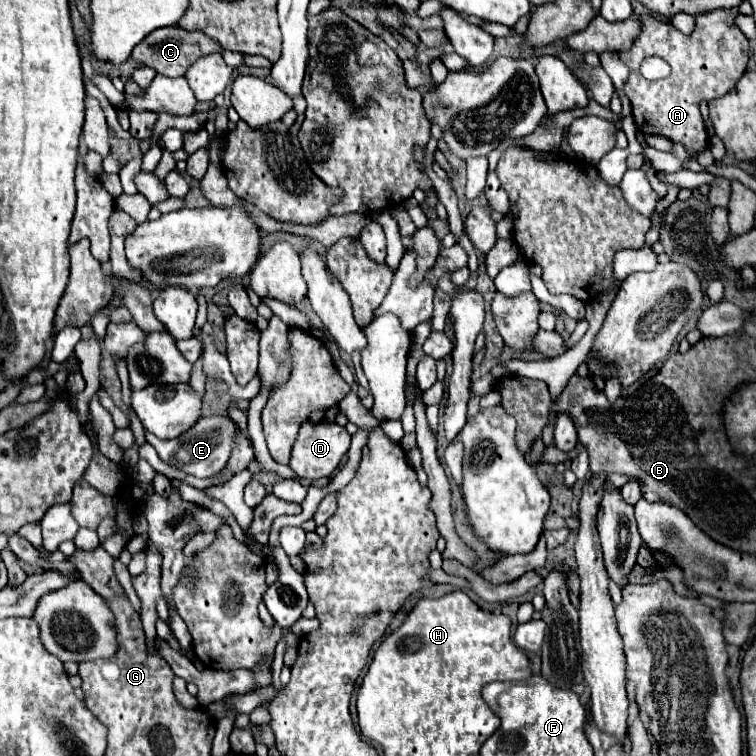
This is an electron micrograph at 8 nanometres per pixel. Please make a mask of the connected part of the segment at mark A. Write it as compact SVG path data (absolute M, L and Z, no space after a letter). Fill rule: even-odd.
M736 9L700 13L696 15L696 29L690 35L672 31L668 21L642 17L644 29L640 37L634 41L632 49L620 53L620 57L630 67L630 79L624 91L632 103L634 121L644 135L662 135L672 143L684 145L690 155L696 155L700 149L710 145L698 105L700 101L712 101L714 97L728 93L746 71L750 55L750 41L734 25L736 15ZM652 55L666 59L672 67L672 73L666 79L648 81L638 73L642 61Z

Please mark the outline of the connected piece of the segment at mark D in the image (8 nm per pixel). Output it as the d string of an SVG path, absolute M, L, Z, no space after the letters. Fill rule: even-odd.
M306 421L300 427L298 439L292 447L290 467L296 471L298 477L310 477L310 479L330 477L336 471L340 459L346 455L348 447L350 447L350 435L348 435L346 427L340 427L338 423L332 423L332 421L322 421L322 423Z

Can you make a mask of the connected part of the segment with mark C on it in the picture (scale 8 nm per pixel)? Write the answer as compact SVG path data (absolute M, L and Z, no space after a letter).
M168 27L168 29L158 29L156 33L152 33L152 37L144 37L144 41L140 41L140 45L136 45L136 49L132 51L132 59L156 69L160 75L182 77L196 59L210 53L220 53L220 51L222 47L204 33L184 31L180 27Z

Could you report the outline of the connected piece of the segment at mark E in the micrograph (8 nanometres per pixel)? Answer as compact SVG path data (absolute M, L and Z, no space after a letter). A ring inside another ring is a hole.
M210 415L210 417L200 417L192 429L188 429L184 435L180 435L176 439L162 441L162 439L154 437L152 433L146 433L146 441L156 449L158 457L164 463L168 463L170 467L174 467L182 473L194 475L194 477L210 477L214 473L218 473L228 463L234 433L238 433L238 427L234 425L232 419Z

